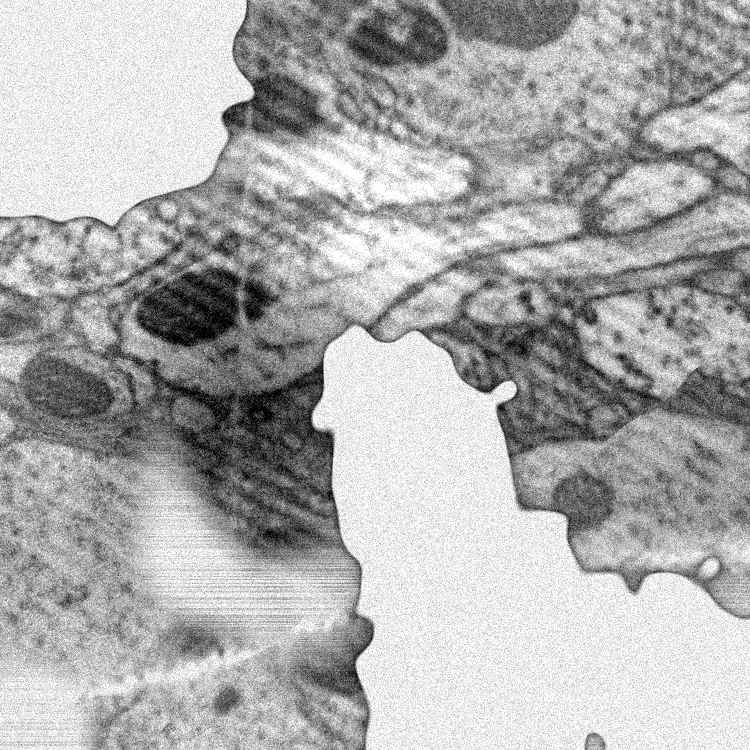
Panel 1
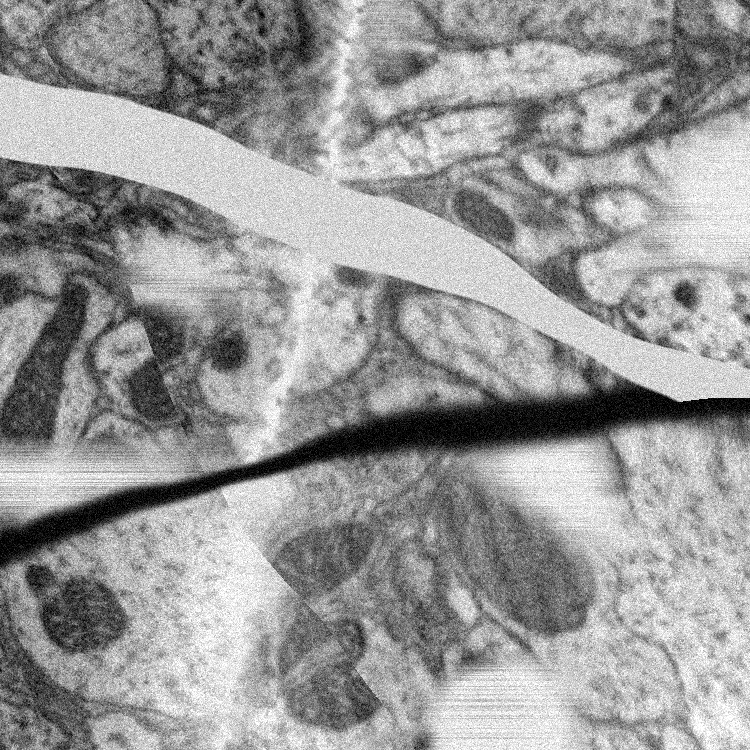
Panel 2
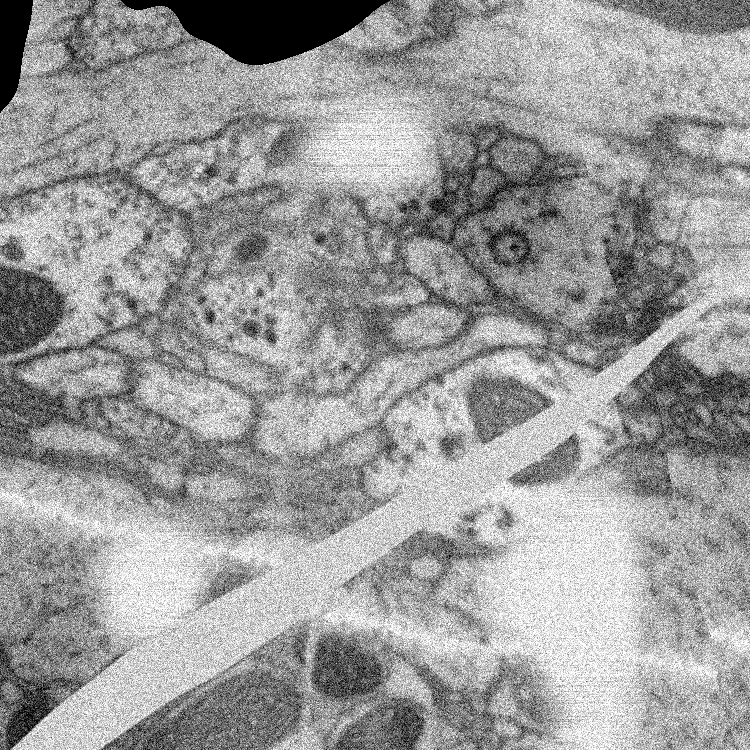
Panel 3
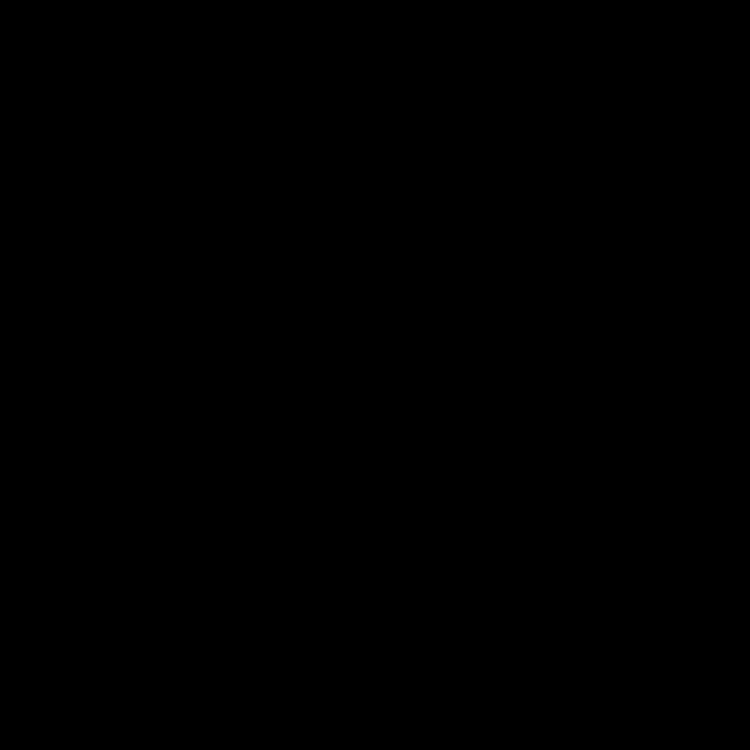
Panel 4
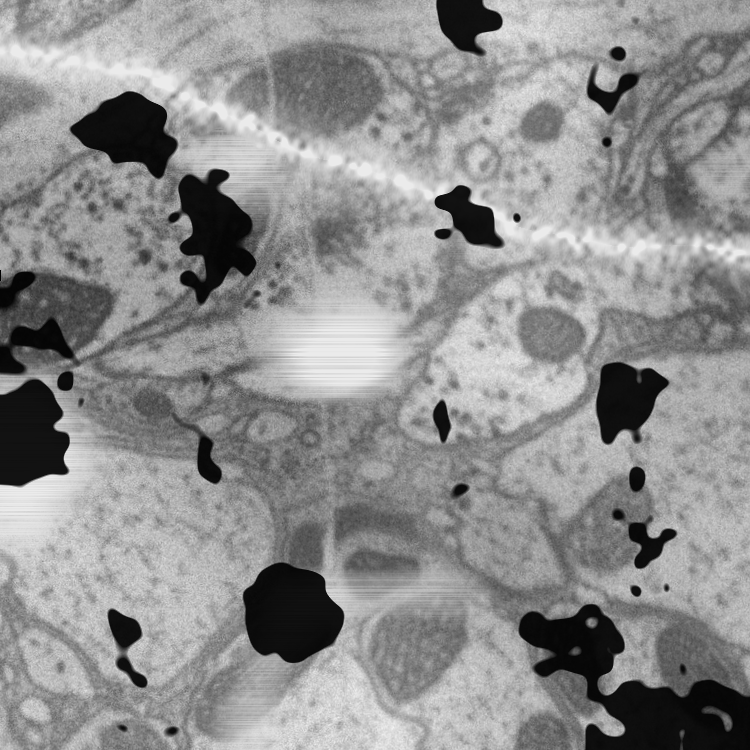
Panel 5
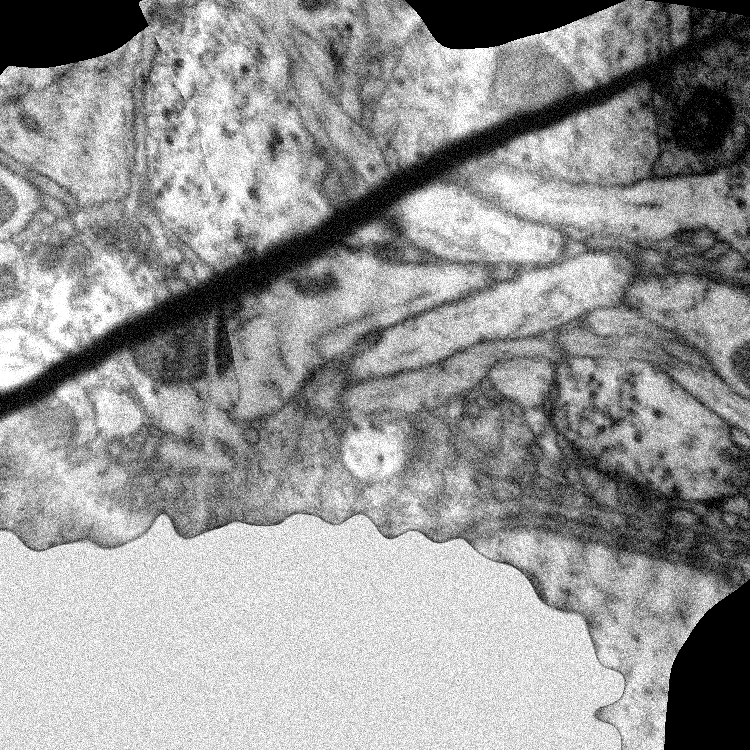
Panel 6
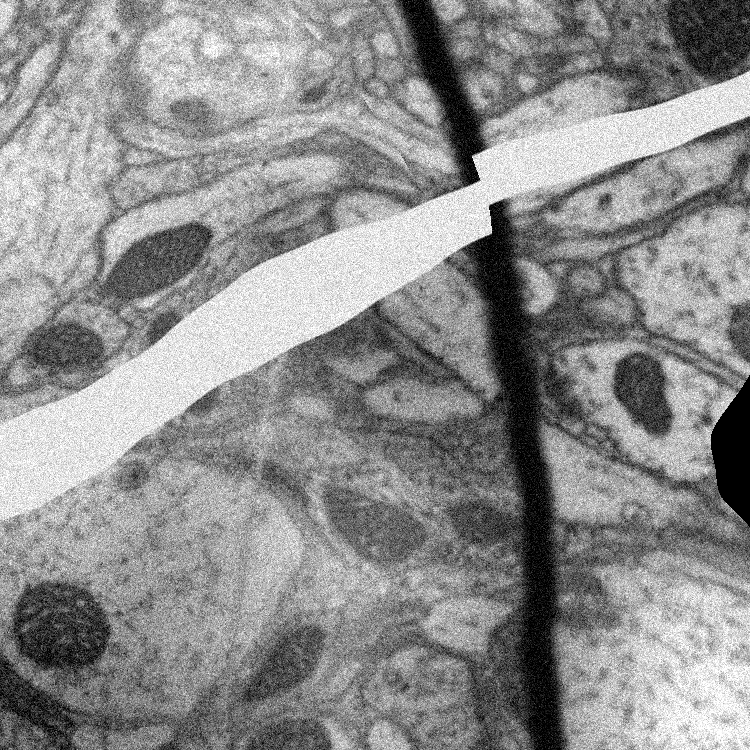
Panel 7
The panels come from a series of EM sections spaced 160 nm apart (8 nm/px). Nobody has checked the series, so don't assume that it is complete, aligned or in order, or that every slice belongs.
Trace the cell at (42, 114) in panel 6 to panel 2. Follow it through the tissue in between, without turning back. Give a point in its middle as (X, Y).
(118, 45)

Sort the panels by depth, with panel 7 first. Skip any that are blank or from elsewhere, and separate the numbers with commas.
7, 2, 6, 1, 5, 3

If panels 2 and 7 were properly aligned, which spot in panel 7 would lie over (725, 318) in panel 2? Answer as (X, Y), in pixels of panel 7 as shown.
(655, 387)

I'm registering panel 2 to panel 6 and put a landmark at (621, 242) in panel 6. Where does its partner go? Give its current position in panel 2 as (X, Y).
(663, 101)

